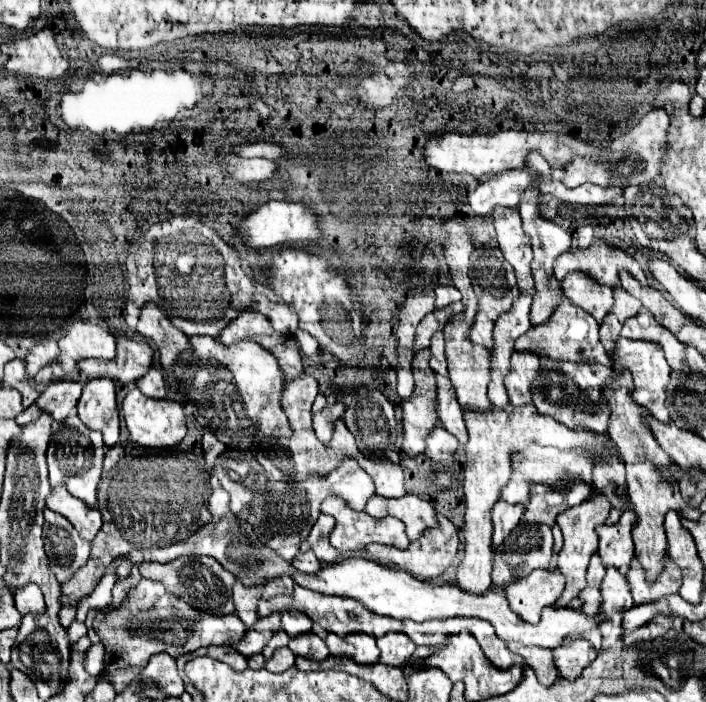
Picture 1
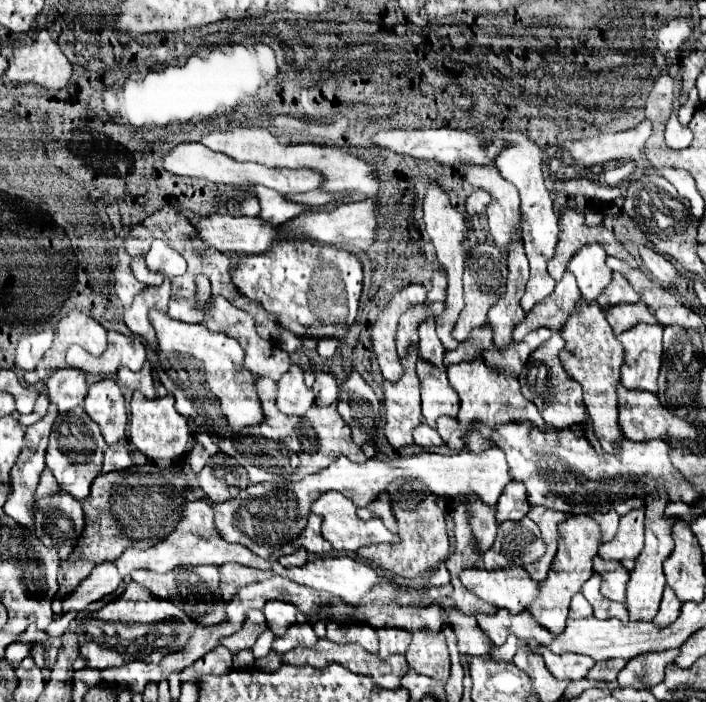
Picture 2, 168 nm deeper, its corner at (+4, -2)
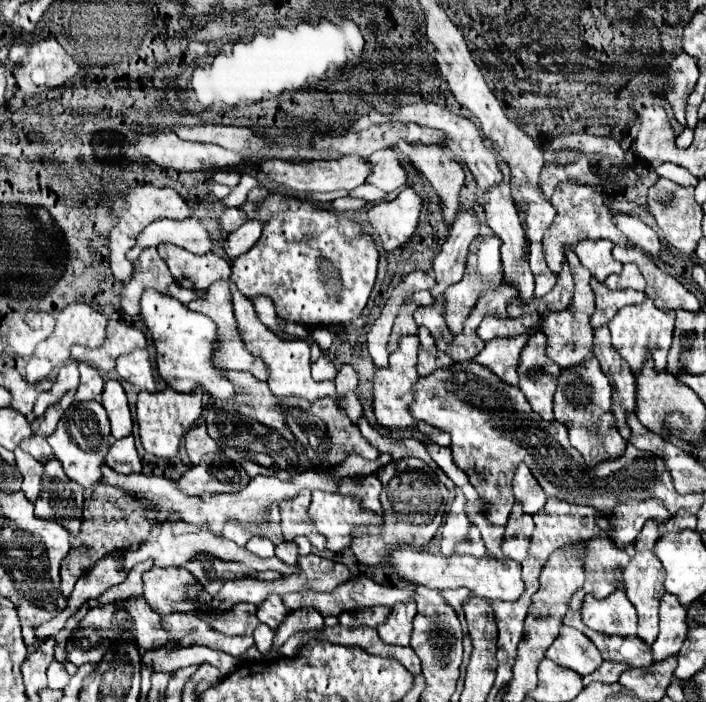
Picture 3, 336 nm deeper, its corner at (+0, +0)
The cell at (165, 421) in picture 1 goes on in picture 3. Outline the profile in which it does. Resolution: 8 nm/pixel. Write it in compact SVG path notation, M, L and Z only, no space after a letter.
M165 388L161 392L139 392L137 398L137 424L139 424L139 436L143 448L159 458L175 458L181 446L181 438L195 426L195 422L201 418L203 404L201 404L203 392L191 392L191 394L181 394L175 392L173 388Z

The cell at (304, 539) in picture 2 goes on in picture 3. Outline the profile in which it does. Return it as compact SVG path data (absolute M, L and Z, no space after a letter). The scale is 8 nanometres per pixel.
M305 490L299 496L285 500L281 508L281 528L285 534L285 540L295 540L297 536L308 536L313 547L324 549L326 538L321 534L315 533L315 528L309 520L309 502L311 502L311 492Z

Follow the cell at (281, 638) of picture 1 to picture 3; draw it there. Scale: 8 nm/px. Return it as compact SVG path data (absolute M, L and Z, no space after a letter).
M261 624L261 628L257 628L257 630L255 630L253 638L255 638L255 646L257 646L257 650L261 650L263 654L267 654L267 652L271 650L271 642L273 642L273 630L271 630L269 626Z

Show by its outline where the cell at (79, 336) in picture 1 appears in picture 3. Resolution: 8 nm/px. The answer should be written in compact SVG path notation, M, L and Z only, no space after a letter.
M71 304L59 314L55 332L41 346L41 354L53 354L53 352L67 354L61 352L59 346L71 346L81 342L83 342L81 346L99 348L105 342L105 326L107 318L89 304Z

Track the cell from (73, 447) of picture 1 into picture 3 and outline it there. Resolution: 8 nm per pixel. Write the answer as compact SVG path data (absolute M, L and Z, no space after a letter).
M77 402L59 420L57 430L49 436L49 444L55 458L63 464L65 474L81 488L91 488L95 482L101 480L101 466L105 464L105 456L111 446L109 436L111 434L105 408L99 402Z

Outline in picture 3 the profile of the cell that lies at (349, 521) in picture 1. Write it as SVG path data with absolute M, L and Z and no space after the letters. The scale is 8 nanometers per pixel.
M315 490L309 506L309 514L315 528L327 538L327 550L341 552L351 546L353 530L359 526L381 524L381 518L369 512L361 512L355 496L343 496L339 492L329 494Z

